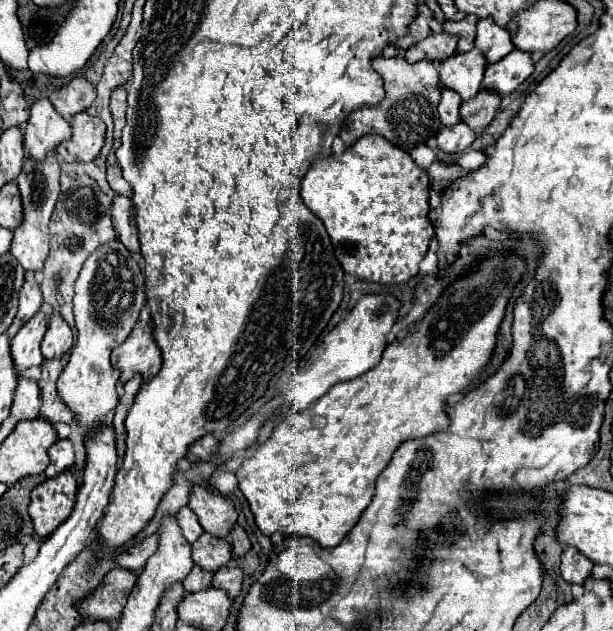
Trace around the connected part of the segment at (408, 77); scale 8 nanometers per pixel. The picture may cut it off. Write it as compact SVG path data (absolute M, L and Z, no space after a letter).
M432 32L426 40L422 40L420 44L406 50L404 58L410 64L402 56L374 58L372 66L384 80L386 96L384 96L382 104L378 104L374 108L360 108L358 112L352 112L346 118L346 124L342 126L342 132L340 132L344 146L346 148L354 146L366 134L384 136L388 142L402 148L404 152L412 152L420 144L434 146L436 134L440 130L440 120L438 120L438 110L436 110L438 102L440 102L440 88L438 88L438 68L432 62L442 62L452 54L456 54L456 40L452 36L446 36L444 32L440 32L440 34Z

